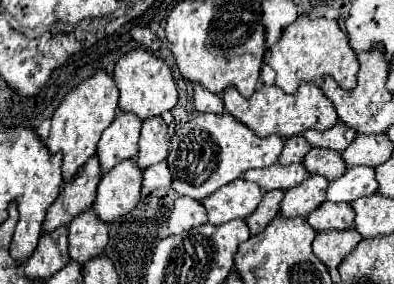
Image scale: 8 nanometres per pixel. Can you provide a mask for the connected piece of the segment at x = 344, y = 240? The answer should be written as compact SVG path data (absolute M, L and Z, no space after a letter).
M343 230L343 232L321 232L313 240L313 252L315 256L327 266L337 268L343 258L361 242L363 238L357 234L357 230Z

